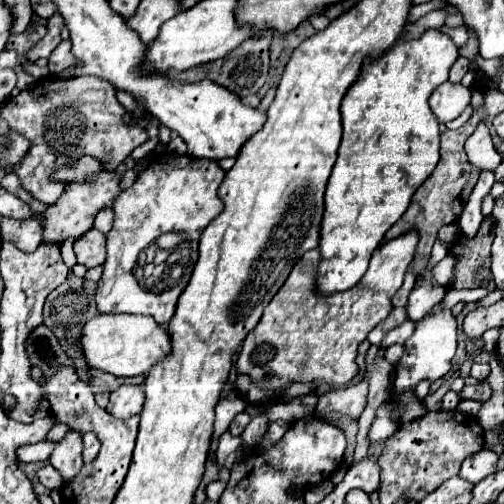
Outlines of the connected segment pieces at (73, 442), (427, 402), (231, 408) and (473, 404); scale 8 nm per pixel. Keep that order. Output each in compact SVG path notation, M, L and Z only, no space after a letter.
M71 430L57 444L57 448L53 450L49 462L63 476L65 482L71 482L71 478L75 478L75 474L79 474L79 470L83 468L83 460L81 460L81 434Z
M453 372L453 376L451 376L451 380L443 386L443 388L439 388L435 393L429 394L426 398L422 400L423 404L427 408L427 411L437 411L441 408L441 398L443 398L443 394L449 390L449 386L451 386L451 382L455 380L455 378L459 378L459 372Z
M231 392L227 398L219 400L217 408L215 408L215 430L213 430L213 438L211 438L211 448L209 448L209 458L215 462L215 448L219 444L219 436L229 428L231 420L245 410L245 400L237 394Z
M473 400L460 401L457 408L468 416L476 416L480 411L483 403Z

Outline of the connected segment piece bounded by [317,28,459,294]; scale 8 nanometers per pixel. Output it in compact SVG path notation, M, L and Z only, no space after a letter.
M435 28L425 30L419 38L407 38L403 32L395 46L379 62L371 62L359 82L347 90L341 102L343 140L339 146L339 158L333 166L331 178L325 190L325 212L321 222L321 262L317 286L323 294L341 292L353 288L365 274L373 250L383 240L385 232L403 216L415 190L429 178L439 162L439 122L429 108L429 96L449 78L449 70L459 58L459 50L453 40Z

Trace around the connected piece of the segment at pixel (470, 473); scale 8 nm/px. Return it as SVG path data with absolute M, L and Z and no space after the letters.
M479 450L479 454L471 454L471 458L465 458L463 460L463 466L461 466L461 478L471 482L471 484L477 484L481 482L485 476L493 474L495 472L495 466L497 466L497 454L493 450Z

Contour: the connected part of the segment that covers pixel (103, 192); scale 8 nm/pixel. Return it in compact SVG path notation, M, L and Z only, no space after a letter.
M103 170L97 180L87 180L87 182L69 182L63 196L49 206L43 214L45 214L45 232L43 232L43 242L63 242L67 236L79 238L81 234L85 234L91 226L93 226L93 218L95 214L105 208L111 206L115 196L121 192L119 190L119 174L115 172L107 172Z

